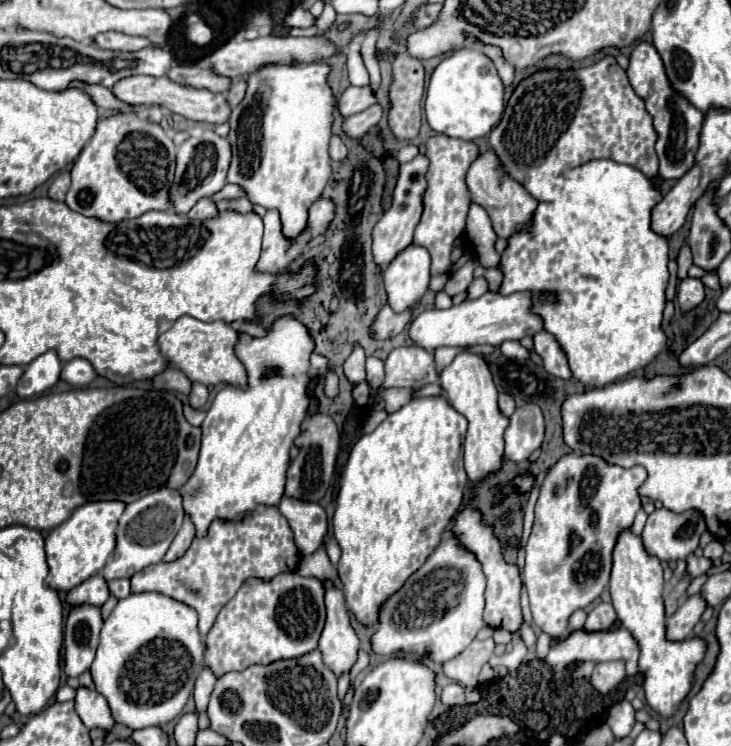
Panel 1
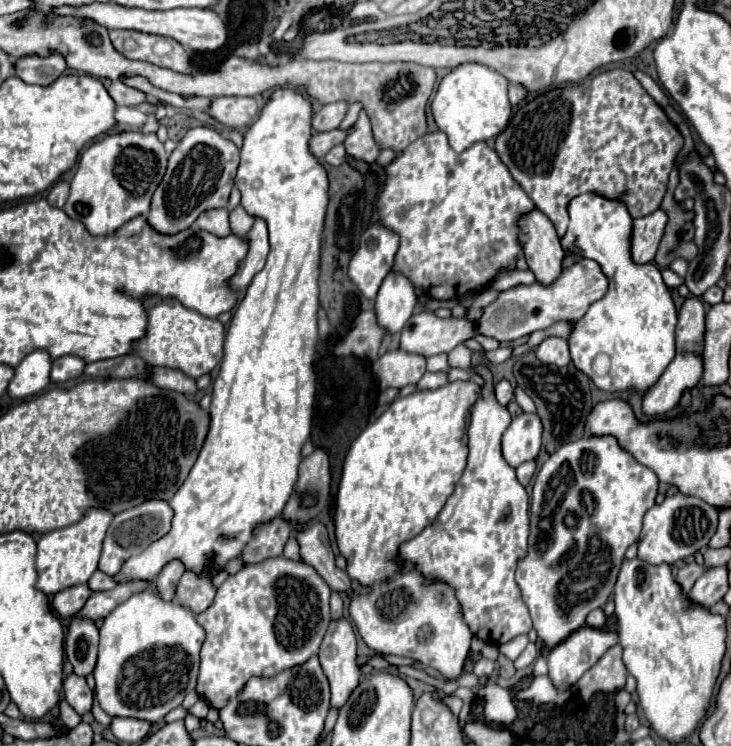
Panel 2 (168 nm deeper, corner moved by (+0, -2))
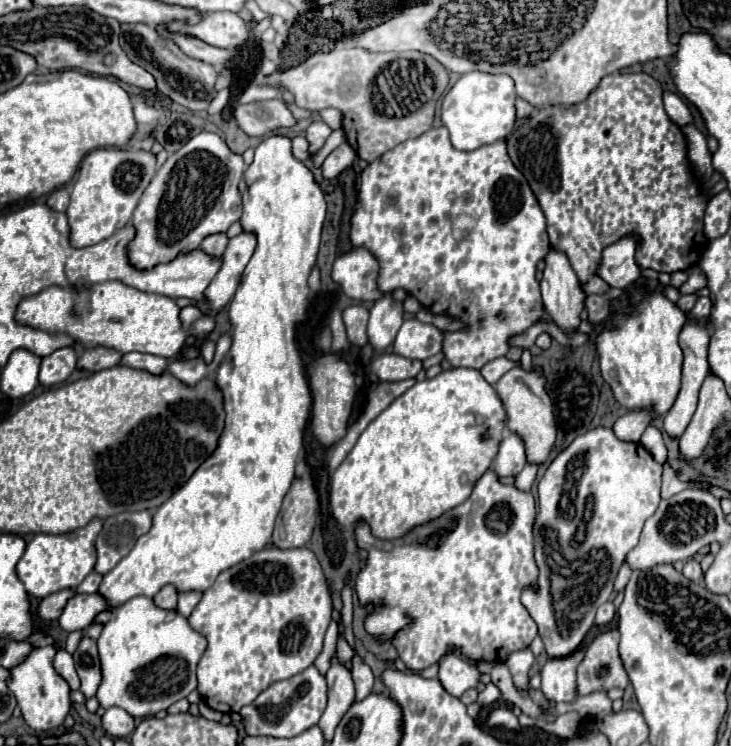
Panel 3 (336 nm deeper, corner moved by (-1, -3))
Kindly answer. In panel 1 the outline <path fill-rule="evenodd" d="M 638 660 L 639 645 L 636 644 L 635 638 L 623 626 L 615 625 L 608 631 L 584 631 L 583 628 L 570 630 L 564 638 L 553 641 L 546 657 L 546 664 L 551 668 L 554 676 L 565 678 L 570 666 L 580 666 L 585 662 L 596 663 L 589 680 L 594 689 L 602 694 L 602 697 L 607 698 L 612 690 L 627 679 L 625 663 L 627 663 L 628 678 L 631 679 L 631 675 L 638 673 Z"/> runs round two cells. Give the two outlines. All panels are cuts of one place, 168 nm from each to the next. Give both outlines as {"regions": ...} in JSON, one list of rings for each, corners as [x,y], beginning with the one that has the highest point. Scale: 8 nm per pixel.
{"regions":[[[[615,625],[608,631],[584,631],[570,630],[564,638],[553,641],[550,651],[546,657],[546,664],[551,668],[552,673],[557,678],[567,677],[570,666],[580,666],[585,662],[604,663],[607,661],[623,660],[627,663],[628,678],[638,673],[639,645],[636,644],[635,638],[623,626]]],[[[623,660],[596,663],[589,680],[594,689],[602,694],[602,697],[607,698],[612,690],[627,679],[625,670]]]]}

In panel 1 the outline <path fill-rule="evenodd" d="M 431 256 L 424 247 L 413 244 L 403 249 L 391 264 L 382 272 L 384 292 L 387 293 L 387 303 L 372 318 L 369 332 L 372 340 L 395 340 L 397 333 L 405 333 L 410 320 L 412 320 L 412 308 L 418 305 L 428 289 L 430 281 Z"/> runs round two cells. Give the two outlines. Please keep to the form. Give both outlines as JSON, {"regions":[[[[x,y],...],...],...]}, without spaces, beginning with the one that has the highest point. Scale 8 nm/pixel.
{"regions":[[[[411,244],[386,267],[382,279],[392,312],[404,313],[418,305],[428,289],[430,266],[429,252]]],[[[384,305],[372,318],[369,332],[372,340],[395,340],[397,333],[405,333],[410,320],[412,320],[412,308],[404,313],[392,312],[390,305]]]]}

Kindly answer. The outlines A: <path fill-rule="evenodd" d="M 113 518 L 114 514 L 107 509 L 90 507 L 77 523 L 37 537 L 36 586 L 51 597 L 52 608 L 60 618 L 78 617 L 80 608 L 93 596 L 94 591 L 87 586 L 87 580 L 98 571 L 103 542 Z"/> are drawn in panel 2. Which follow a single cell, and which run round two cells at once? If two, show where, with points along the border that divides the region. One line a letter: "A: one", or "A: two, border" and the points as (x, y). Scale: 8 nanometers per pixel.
A: two, border (86, 583), (74, 584), (51, 597)

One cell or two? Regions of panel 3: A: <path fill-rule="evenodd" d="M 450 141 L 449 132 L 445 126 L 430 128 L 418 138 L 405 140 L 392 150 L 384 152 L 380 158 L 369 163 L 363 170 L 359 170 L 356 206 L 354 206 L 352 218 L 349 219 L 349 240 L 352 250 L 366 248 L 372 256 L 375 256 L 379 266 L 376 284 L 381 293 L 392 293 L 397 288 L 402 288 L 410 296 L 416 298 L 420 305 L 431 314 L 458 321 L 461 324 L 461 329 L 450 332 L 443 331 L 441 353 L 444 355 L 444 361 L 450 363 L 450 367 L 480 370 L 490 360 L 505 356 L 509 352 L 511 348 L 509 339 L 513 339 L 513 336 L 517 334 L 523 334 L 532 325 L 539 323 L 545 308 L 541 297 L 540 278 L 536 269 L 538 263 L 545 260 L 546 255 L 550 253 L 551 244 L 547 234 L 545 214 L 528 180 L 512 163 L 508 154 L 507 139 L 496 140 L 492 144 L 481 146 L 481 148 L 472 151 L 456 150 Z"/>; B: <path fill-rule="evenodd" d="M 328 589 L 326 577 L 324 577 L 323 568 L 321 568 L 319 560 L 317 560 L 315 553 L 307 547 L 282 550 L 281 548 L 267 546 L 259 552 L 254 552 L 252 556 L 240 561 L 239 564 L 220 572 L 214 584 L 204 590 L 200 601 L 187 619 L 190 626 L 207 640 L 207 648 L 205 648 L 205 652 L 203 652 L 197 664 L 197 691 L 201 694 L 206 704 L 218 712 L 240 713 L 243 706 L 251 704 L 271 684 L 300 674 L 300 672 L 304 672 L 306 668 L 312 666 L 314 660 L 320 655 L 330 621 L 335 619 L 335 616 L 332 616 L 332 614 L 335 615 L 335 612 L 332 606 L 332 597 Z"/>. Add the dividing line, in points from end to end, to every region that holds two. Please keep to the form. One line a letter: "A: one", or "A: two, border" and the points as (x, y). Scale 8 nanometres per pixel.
A: one
B: one

